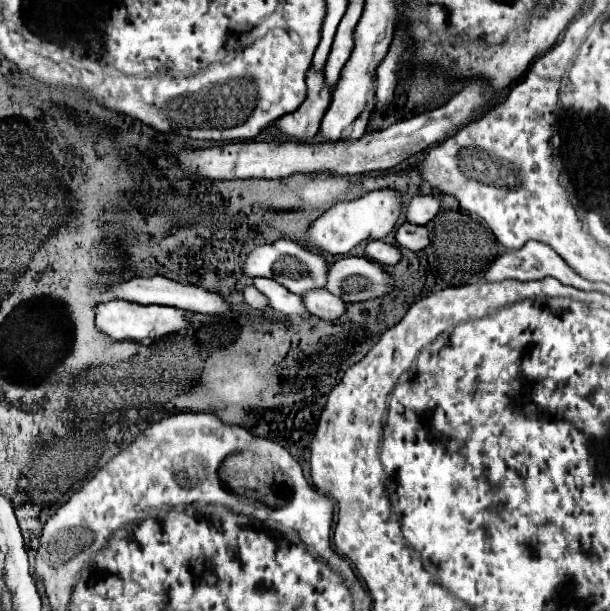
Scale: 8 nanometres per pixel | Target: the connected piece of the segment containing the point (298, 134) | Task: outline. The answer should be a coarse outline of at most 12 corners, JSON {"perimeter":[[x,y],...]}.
{"perimeter":[[308,70],[306,100],[274,122],[280,134],[314,140],[332,98],[322,72]]}

